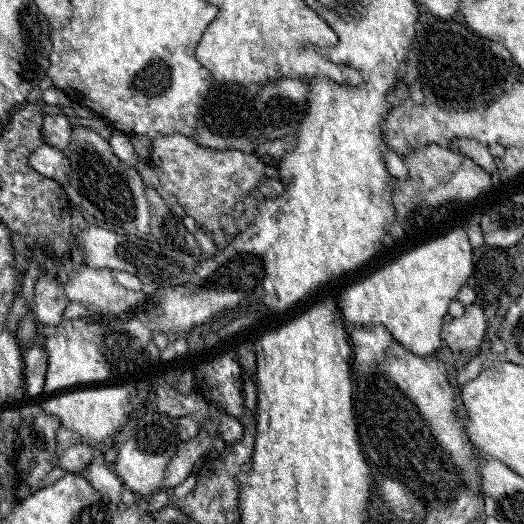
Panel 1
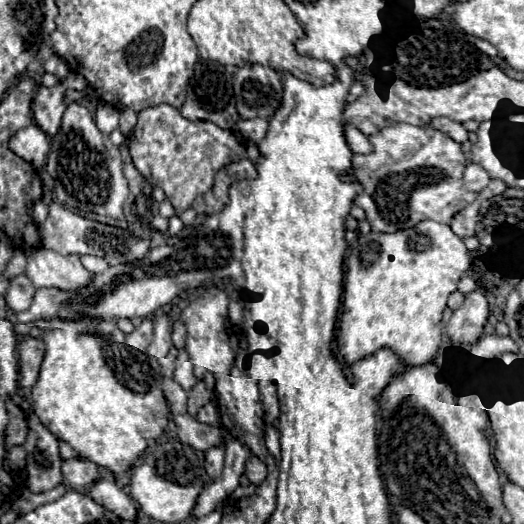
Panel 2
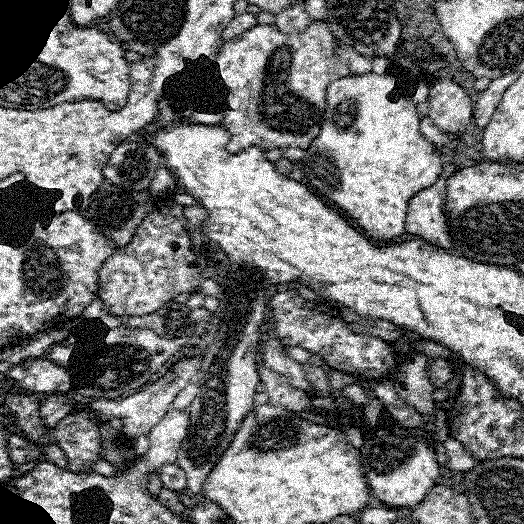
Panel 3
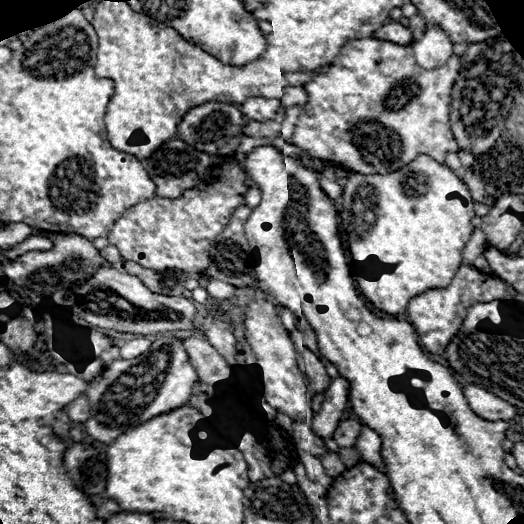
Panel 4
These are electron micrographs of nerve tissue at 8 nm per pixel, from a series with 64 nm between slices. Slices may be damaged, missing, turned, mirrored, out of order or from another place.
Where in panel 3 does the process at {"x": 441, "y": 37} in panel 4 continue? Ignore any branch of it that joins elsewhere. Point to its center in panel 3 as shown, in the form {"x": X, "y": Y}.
{"x": 292, "y": 18}

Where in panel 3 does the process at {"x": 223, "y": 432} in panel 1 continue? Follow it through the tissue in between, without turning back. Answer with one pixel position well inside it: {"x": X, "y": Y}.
{"x": 441, "y": 373}

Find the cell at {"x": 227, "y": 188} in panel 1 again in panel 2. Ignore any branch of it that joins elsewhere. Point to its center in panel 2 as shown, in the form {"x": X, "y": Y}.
{"x": 186, "y": 159}

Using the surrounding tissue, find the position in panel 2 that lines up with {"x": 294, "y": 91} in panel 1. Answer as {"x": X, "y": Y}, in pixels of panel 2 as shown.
{"x": 263, "y": 76}

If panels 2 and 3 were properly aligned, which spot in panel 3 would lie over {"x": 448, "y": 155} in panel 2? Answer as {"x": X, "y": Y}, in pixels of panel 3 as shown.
{"x": 262, "y": 40}

